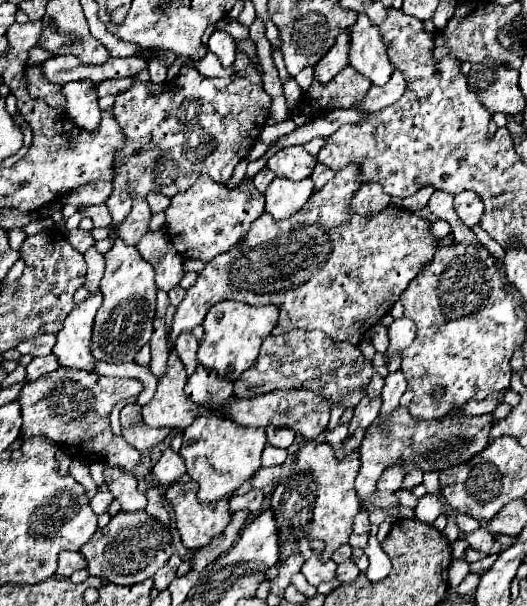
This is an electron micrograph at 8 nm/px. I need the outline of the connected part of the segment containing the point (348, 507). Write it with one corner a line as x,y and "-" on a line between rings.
306,443
298,451
292,475
282,479
270,497
270,509
280,537
280,561
290,557
290,553
302,553
306,561
314,553
310,543
316,539
324,541
326,547
320,553
320,559
328,561
340,545
348,543
352,521
360,511
360,501
354,491
358,467
358,455
348,455
344,461
338,461
328,443

